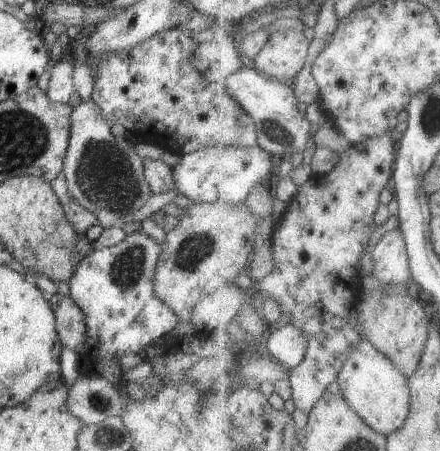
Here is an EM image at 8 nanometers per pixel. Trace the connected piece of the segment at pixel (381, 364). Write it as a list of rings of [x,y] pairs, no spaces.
[[[368,337],[353,352],[353,355],[346,363],[345,369],[341,372],[338,382],[343,389],[343,395],[374,430],[389,435],[405,427],[409,416],[412,414],[413,398],[412,387],[409,385],[410,381],[407,379],[407,375],[401,371],[401,368]]]

